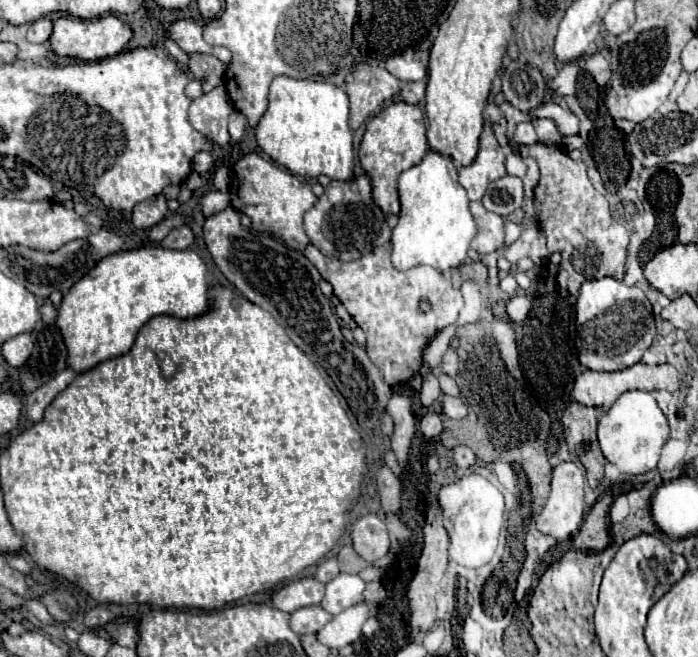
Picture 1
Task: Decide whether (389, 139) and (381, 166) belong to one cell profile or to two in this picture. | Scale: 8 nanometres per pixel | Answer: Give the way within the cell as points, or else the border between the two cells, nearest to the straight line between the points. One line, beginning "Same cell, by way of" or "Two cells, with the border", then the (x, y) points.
Same cell, by way of (375, 143)

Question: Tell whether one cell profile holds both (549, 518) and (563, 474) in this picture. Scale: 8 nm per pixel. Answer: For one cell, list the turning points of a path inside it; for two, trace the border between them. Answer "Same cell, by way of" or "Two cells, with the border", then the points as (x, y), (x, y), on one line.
Same cell, by way of (560, 499)

